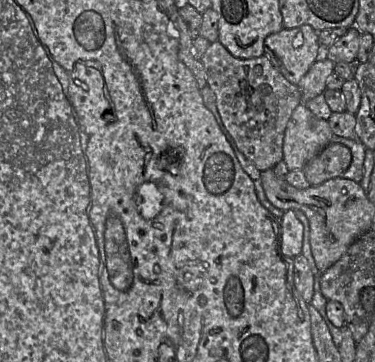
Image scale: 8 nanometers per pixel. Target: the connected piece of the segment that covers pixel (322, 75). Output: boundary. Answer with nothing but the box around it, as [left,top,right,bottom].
[298,43,335,103]

